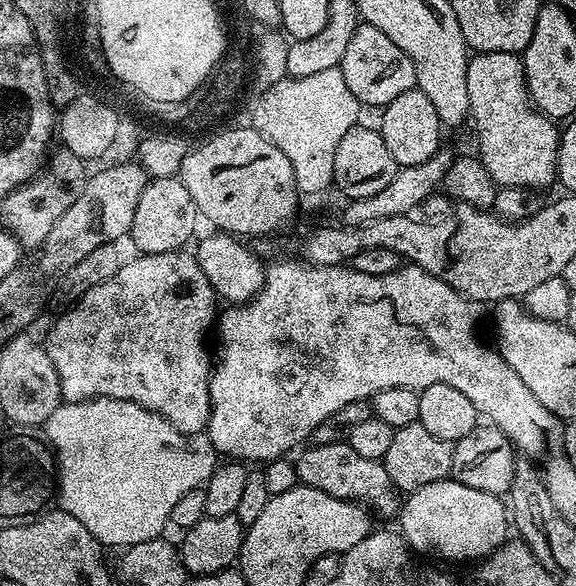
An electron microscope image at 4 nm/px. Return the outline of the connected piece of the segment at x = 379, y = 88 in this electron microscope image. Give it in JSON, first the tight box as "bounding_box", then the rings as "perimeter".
{"bounding_box":[338,23,416,106],"perimeter":[[[359,23],[357,30],[353,30],[353,38],[349,38],[349,47],[345,49],[345,58],[341,58],[338,68],[353,90],[353,98],[359,100],[360,105],[379,104],[385,106],[397,98],[397,94],[405,94],[405,90],[416,87],[415,63],[377,26]]]}

